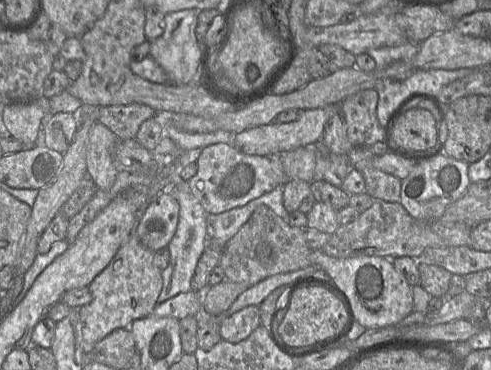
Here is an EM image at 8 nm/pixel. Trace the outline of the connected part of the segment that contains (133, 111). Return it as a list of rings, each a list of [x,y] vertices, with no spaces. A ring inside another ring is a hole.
[[[140,103],[102,106],[97,109],[97,121],[121,140],[135,139],[140,125],[156,115],[152,107]]]

